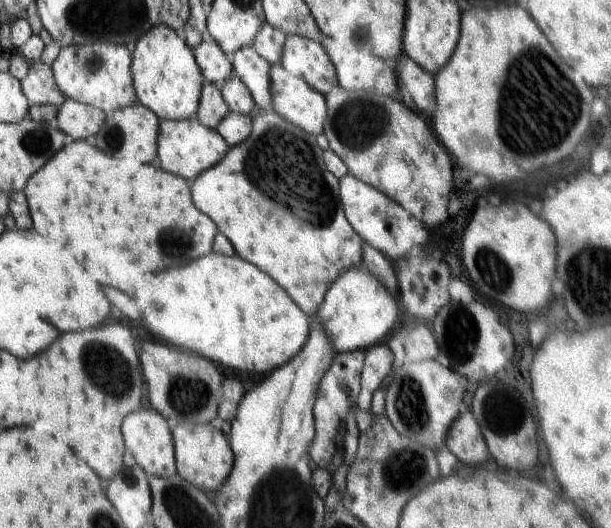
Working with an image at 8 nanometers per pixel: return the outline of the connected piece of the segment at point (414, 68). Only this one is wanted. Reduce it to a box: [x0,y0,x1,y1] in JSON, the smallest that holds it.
[398,58,437,111]

